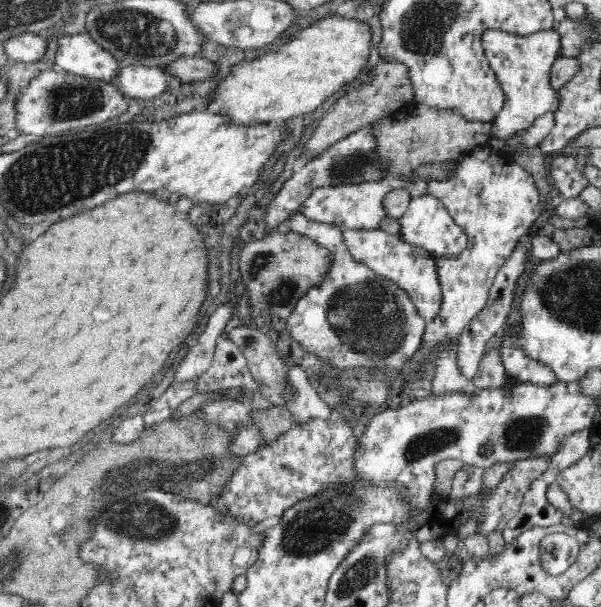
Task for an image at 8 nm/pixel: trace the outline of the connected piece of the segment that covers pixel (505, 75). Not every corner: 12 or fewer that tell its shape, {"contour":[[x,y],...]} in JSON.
{"contour":[[553,29],[490,31],[484,47],[504,92],[489,122],[502,147],[555,110]]}

